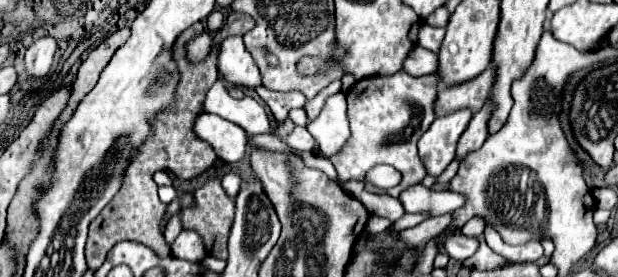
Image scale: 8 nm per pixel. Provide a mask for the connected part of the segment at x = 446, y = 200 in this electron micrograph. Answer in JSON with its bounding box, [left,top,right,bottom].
[399,185,465,215]

